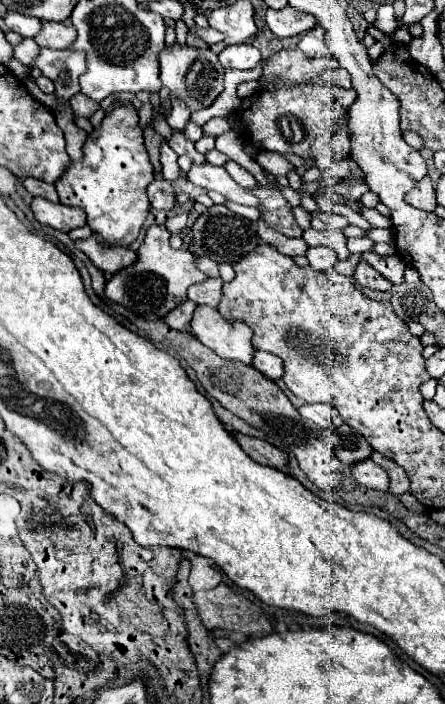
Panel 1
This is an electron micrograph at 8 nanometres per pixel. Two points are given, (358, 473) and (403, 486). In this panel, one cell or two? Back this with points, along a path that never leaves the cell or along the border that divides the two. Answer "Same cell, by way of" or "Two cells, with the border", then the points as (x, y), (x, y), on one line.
Two cells, with the border (370, 459), (387, 471), (390, 478), (388, 491)

